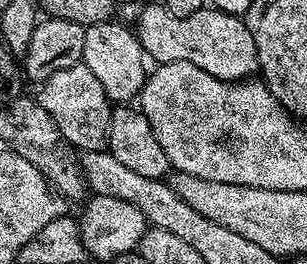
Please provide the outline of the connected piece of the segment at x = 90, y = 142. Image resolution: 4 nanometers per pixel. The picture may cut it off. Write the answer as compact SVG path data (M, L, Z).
M84 65L62 68L62 72L54 72L39 87L38 101L56 125L56 131L69 147L77 151L102 150L108 145L108 125L112 115L112 106L109 103L102 84L94 77L94 72Z

